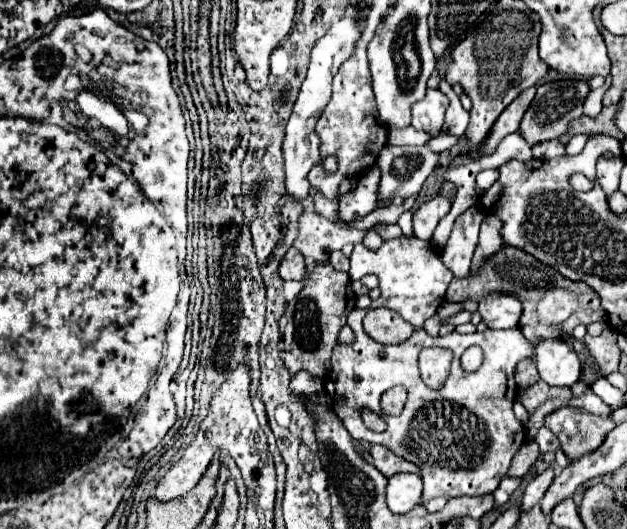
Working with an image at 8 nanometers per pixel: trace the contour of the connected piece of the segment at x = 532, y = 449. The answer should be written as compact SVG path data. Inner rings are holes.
M528 440L524 444L524 448L520 452L516 452L516 458L512 460L512 464L534 464L538 456L540 456L538 444L534 440Z

